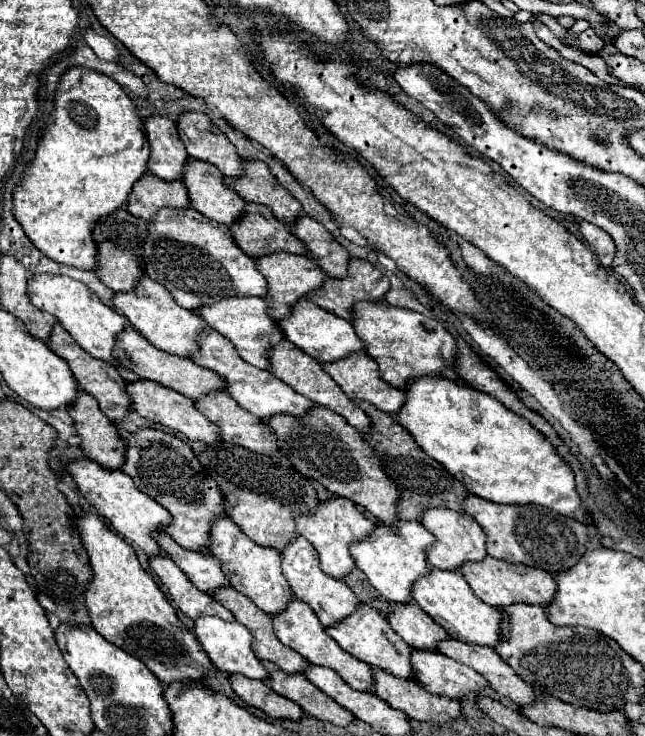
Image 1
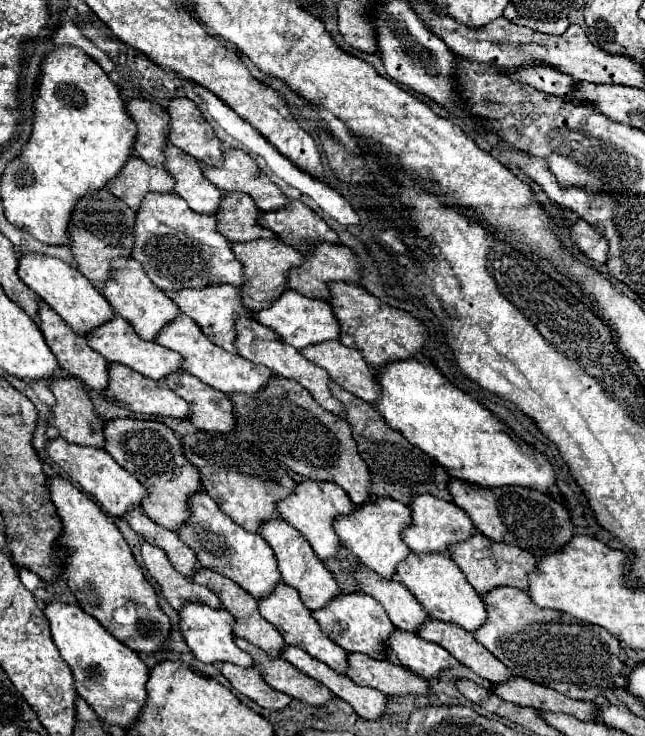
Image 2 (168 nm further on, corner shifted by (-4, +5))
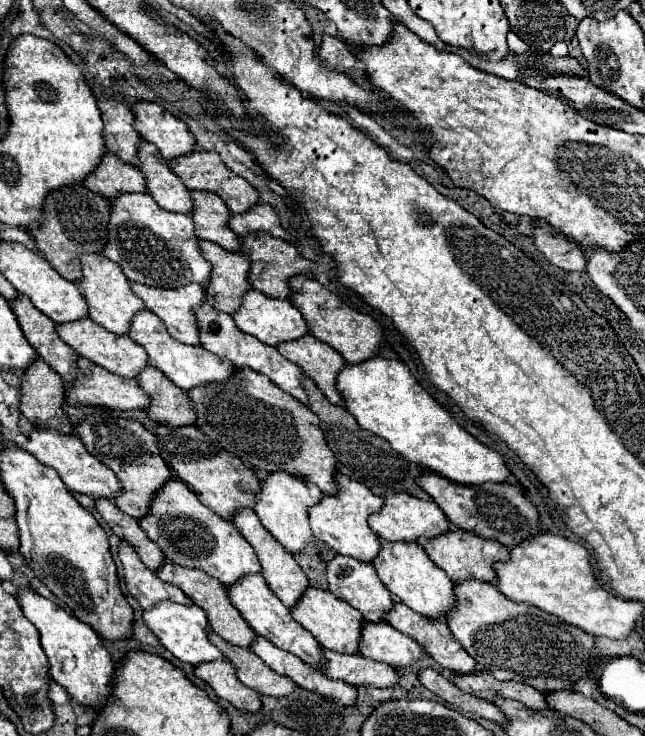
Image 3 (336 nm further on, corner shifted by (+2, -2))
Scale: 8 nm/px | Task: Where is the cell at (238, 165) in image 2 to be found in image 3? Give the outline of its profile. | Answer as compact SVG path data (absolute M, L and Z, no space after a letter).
M193 151L193 153L181 155L177 159L171 159L169 167L173 169L173 173L179 179L183 179L183 183L185 183L187 189L211 191L211 193L219 195L225 201L225 205L229 207L231 213L245 213L249 207L253 207L259 201L259 193L243 177L237 177L235 173L231 173L223 165L223 161L219 159L217 153L211 153L211 151Z

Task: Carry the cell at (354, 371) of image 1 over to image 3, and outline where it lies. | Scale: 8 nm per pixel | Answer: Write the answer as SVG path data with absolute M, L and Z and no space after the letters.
M303 335L299 341L293 339L279 343L277 351L285 359L299 365L303 373L307 373L317 383L317 387L333 405L343 405L343 397L339 395L335 381L337 373L345 365L345 359L333 347L313 335Z

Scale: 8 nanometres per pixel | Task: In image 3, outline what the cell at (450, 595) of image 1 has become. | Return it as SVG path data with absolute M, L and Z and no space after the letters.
M379 537L379 543L381 543L381 551L371 563L373 563L379 579L383 581L383 585L399 601L403 601L407 607L411 607L419 615L437 617L437 619L445 617L449 607L453 607L453 603L455 603L453 601L453 581L445 575L445 571L439 569L427 557L423 547L417 543L405 543L405 541L385 543L385 539L381 539L381 537Z

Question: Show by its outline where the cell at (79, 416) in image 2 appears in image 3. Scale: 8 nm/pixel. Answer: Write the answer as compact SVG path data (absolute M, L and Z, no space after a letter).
M35 359L25 371L21 373L21 387L19 387L19 411L37 427L37 429L57 429L61 433L73 433L73 425L67 421L67 415L61 409L65 387L61 377L49 369L41 367L41 359Z

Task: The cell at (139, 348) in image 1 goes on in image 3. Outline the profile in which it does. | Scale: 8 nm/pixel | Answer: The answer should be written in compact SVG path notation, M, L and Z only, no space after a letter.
M77 319L77 321L69 321L69 323L59 323L55 327L57 335L75 349L77 355L87 357L89 361L97 363L99 367L105 367L111 373L117 373L121 377L137 377L137 373L147 367L147 353L143 351L141 345L137 345L135 341L131 341L127 335L115 335L107 329L103 329L101 325L97 325L91 319Z

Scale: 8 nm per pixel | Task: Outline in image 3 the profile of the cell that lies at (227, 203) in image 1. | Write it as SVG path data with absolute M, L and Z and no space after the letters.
M139 141L137 163L135 163L147 185L147 193L155 199L155 203L165 211L175 213L189 213L191 211L191 197L189 189L181 183L181 179L171 171L169 163L159 155L157 147L149 141Z

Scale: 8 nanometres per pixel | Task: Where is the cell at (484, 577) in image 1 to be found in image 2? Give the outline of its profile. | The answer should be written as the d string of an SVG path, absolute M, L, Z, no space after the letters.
M477 534L461 544L453 544L451 558L457 562L457 566L467 576L469 584L479 594L487 594L487 592L495 590L495 586L513 586L519 590L527 590L529 574L537 572L535 556L531 556L529 552L525 552L517 546L509 546L503 542L489 542L489 538L485 538L483 534Z

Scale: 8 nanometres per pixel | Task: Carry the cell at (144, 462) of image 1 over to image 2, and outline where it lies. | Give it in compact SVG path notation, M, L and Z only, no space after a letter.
M117 418L105 422L105 438L105 450L115 458L115 462L149 490L149 498L143 500L145 514L163 528L181 528L191 518L189 498L203 492L199 468L193 468L191 462L183 456L181 438L163 422L135 418Z

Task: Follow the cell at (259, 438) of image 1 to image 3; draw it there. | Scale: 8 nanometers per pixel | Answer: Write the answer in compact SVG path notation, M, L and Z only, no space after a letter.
M145 367L137 375L137 383L151 399L149 407L145 409L149 419L157 423L167 423L171 427L195 425L195 411L187 393L175 387L161 371Z

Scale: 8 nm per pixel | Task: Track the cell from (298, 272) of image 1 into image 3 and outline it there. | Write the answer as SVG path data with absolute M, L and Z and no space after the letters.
M201 241L199 251L213 267L213 275L203 287L207 303L217 311L231 315L241 305L243 295L251 289L247 281L251 261L241 253L229 253L211 241Z

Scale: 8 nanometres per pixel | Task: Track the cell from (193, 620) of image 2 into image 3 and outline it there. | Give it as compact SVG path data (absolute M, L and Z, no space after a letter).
M161 601L151 609L143 611L143 621L153 631L153 635L161 641L161 645L183 663L199 665L203 661L223 659L223 653L207 639L209 623L207 623L205 611L197 605L177 605L173 601Z

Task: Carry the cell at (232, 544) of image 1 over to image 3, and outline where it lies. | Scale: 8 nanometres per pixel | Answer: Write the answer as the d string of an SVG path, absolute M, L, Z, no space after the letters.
M169 479L169 483L163 483L157 489L151 499L149 515L139 519L139 525L147 537L159 545L165 559L177 565L201 569L227 587L241 575L261 571L253 547L245 541L237 527L229 519L217 517L217 513L205 507L197 495L179 479Z

